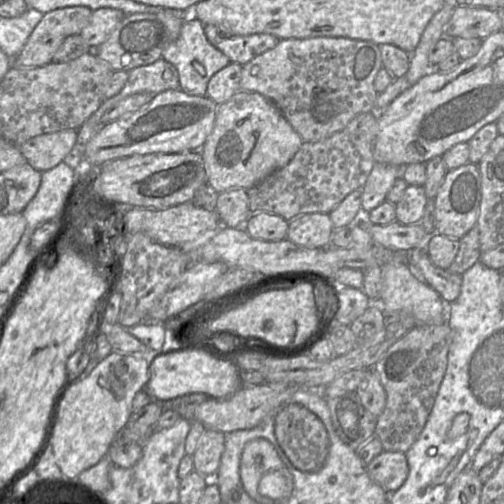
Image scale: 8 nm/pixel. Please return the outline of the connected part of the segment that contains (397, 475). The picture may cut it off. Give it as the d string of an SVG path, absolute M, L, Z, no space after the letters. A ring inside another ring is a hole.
M382 451L366 469L371 479L389 494L398 490L409 475L406 454L398 451Z

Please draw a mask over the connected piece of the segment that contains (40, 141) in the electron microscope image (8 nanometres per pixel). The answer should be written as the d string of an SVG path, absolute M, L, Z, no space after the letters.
M78 129L61 130L35 136L19 146L27 163L44 172L60 164L72 151Z

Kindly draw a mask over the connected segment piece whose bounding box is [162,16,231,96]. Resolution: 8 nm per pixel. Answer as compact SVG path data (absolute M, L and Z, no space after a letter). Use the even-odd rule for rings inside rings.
M193 16L184 20L178 38L166 47L162 57L176 67L179 89L195 96L206 96L210 78L231 62L223 52L208 41L204 24Z

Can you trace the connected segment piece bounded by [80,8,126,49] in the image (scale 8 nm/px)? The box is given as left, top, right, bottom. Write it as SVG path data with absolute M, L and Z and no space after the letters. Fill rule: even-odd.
M100 8L92 12L89 24L80 36L92 49L104 43L115 27L125 18L123 11L113 8Z

